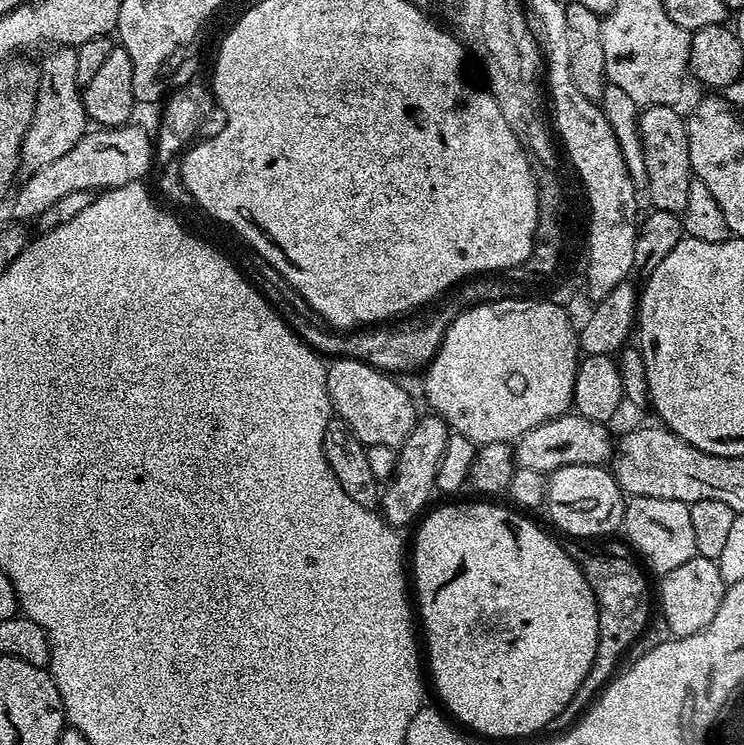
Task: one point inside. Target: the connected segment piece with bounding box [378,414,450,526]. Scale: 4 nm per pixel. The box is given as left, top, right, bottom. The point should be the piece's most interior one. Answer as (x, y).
(402, 498)

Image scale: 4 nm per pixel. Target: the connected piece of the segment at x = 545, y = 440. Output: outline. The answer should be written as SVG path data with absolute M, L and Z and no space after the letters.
M579 414L555 416L552 420L526 430L520 439L515 441L514 455L521 468L538 470L551 474L562 466L590 466L591 464L607 465L614 455L614 436L607 432L603 423L591 420Z

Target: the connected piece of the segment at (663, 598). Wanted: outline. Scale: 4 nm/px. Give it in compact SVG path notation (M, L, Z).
M705 556L690 558L690 562L682 562L674 570L663 573L660 580L660 612L664 615L664 624L673 637L698 634L714 622L714 614L718 614L718 606L722 606L722 598L726 585L720 573L719 563Z

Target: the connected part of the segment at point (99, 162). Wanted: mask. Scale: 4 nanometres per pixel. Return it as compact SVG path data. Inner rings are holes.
M136 122L122 124L118 128L97 127L89 130L84 133L78 146L74 146L74 150L66 150L62 158L54 158L54 162L42 166L42 170L31 173L25 179L28 181L15 189L10 200L11 219L16 222L35 221L42 210L54 206L58 198L74 191L90 191L96 194L101 190L121 188L143 181L143 176L151 170L152 164L154 165L153 137L148 137L147 130L139 128Z

